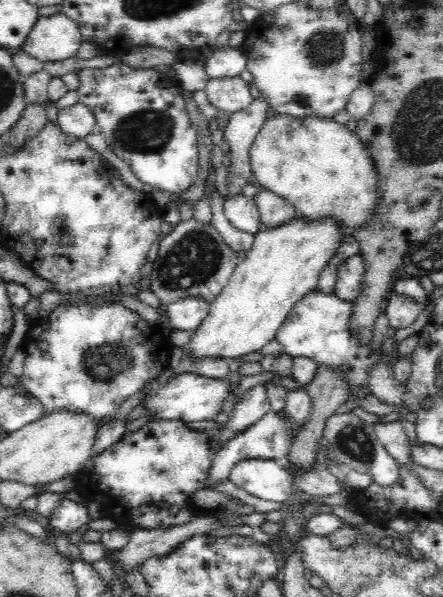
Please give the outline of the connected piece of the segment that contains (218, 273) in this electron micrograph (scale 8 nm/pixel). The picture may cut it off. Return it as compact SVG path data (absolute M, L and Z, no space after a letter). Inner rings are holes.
M179 221L174 230L159 239L157 259L153 261L153 270L146 277L147 288L159 299L160 305L197 297L210 303L225 289L229 278L237 265L241 263L241 254L232 250L217 229L205 222Z

